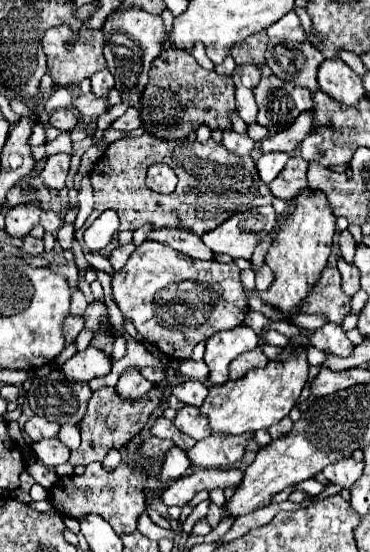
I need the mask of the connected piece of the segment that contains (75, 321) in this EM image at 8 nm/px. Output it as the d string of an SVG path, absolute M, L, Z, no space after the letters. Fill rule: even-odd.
M69 316L69 320L67 320L67 340L75 340L83 328L85 328L85 318Z

